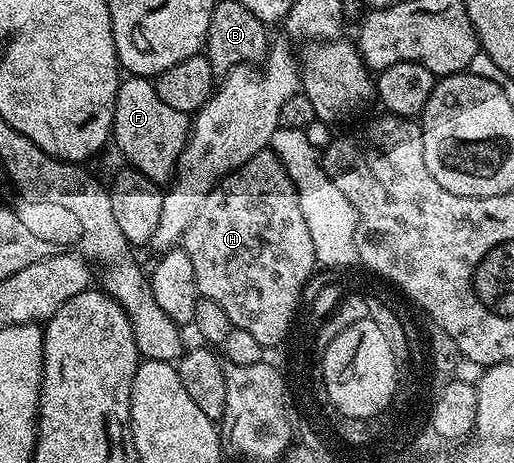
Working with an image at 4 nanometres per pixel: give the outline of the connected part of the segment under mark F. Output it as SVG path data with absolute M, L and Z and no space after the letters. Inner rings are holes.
M129 75L118 84L112 140L117 140L118 151L129 160L126 162L155 184L165 187L174 180L177 160L189 141L190 128L190 114L175 111L175 107L163 103L157 94L156 84L150 78Z

